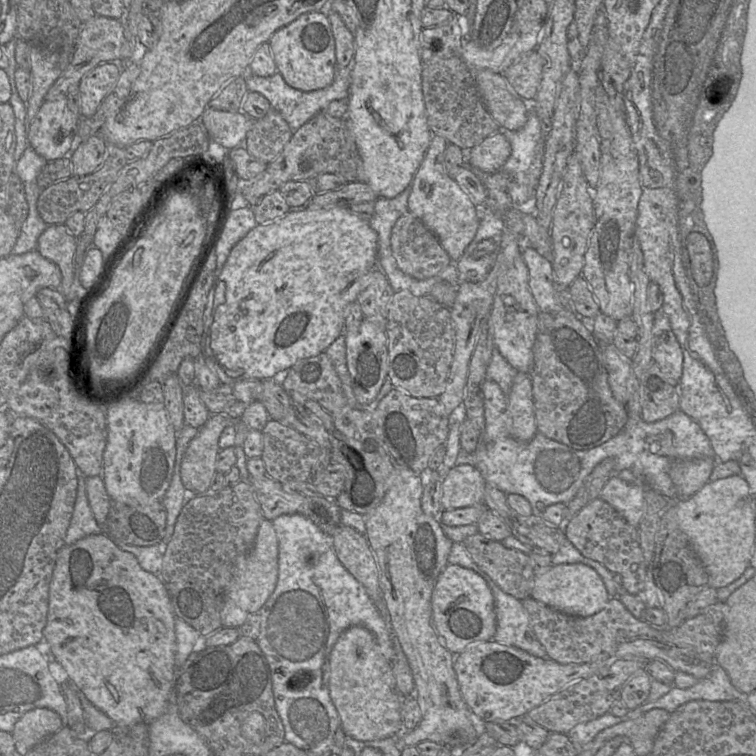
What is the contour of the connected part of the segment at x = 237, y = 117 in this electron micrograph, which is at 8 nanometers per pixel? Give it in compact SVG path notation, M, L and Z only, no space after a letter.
M208 106L199 121L211 140L231 150L242 145L255 119L242 111L223 111Z

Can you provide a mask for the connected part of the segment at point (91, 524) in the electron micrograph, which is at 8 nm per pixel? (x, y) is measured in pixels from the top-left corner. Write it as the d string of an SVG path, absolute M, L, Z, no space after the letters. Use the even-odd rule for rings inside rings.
M77 468L77 495L72 518L64 539L65 545L72 545L89 535L103 533L91 511L86 494L86 477Z

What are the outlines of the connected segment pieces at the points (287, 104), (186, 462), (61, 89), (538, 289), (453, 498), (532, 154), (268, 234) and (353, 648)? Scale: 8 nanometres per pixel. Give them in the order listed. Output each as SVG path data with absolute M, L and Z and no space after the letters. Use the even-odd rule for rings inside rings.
M354 57L345 68L336 69L335 76L330 85L325 88L304 92L289 86L282 75L276 71L268 77L261 77L246 73L246 85L248 91L262 94L270 103L272 109L276 110L286 120L294 132L303 124L313 118L316 114L324 111L333 100L347 100L350 86L350 74L354 65Z
M211 414L198 434L189 443L181 463L183 486L195 495L205 494L216 474L219 439L223 430L240 419L228 414Z
M95 15L83 24L69 64L47 92L45 101L65 98L69 87L78 86L83 76L96 66L105 62L128 61L134 52L138 52L138 45L127 41L121 20Z
M533 247L522 250L522 258L529 271L529 289L540 312L558 312L569 307L567 290L558 288L549 259Z
M458 464L443 477L441 506L444 510L482 504L486 481L472 465Z
M531 109L527 122L521 129L517 131L501 129L501 132L510 142L511 154L500 170L510 176L511 182L507 188L507 192L513 206L519 206L533 197L542 172L545 141L543 126L536 113Z
M348 206L331 208L293 208L285 215L264 224L258 224L231 250L220 271L217 281L208 295L204 311L204 331L202 335L202 355L205 364L213 370L222 384L233 384L250 379L270 379L279 371L291 367L296 361L325 351L342 333L345 307L356 300L358 294L371 282L371 273L376 269L377 234L368 221L353 214Z
M352 626L339 636L330 655L328 688L346 737L365 742L384 739L398 732L403 709L391 661L385 659L373 634L366 628Z

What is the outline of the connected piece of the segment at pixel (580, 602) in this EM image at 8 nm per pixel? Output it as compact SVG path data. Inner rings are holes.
M581 563L551 565L544 573L534 577L530 597L577 617L588 617L601 611L610 598L598 573Z

